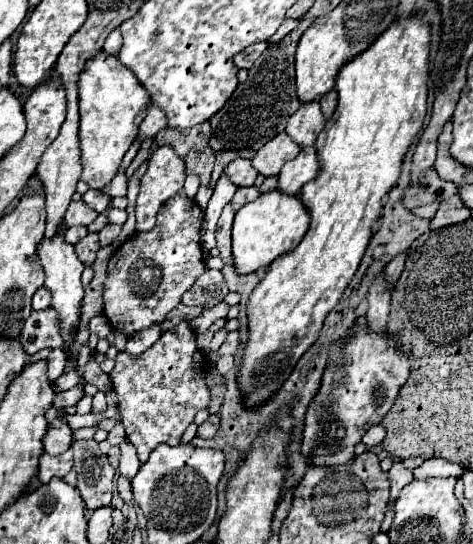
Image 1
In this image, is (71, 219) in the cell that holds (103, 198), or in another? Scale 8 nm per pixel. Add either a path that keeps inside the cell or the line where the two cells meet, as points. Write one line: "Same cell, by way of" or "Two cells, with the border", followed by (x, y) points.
Two cells, with the border (82, 200), (92, 210), (96, 210), (96, 212), (99, 213)

